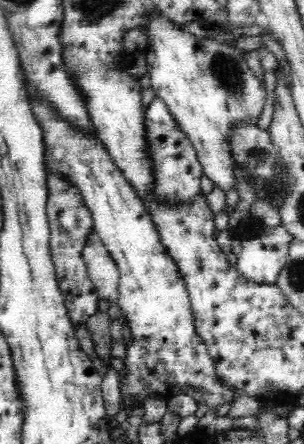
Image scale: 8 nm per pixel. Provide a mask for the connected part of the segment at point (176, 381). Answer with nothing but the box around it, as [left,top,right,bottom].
[31,96,235,413]

